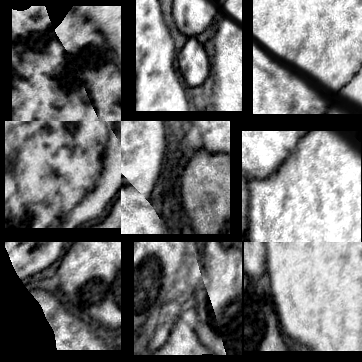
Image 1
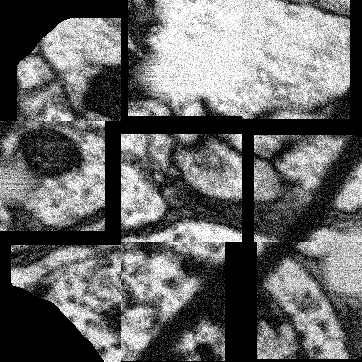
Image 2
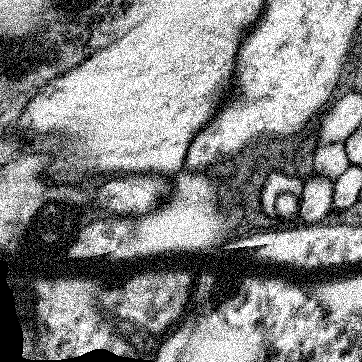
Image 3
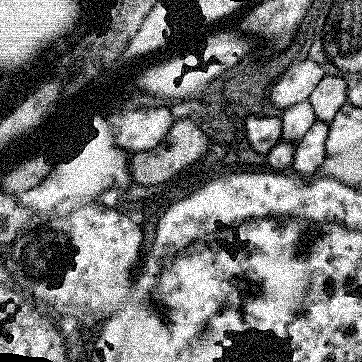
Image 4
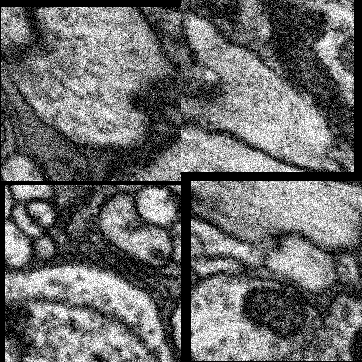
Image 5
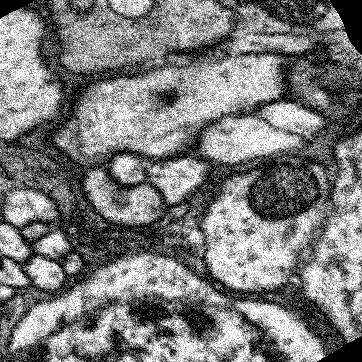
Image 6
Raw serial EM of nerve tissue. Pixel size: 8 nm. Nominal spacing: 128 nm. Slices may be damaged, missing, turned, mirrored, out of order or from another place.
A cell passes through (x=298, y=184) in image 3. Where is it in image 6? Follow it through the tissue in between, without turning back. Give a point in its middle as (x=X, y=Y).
(x=34, y=232)

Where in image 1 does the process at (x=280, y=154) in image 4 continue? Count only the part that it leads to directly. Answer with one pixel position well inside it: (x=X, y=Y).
(x=194, y=4)

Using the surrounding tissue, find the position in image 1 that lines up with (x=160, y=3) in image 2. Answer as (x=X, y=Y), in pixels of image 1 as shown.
(x=319, y=293)

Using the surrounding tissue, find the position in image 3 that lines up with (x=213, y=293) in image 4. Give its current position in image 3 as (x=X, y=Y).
(x=279, y=301)

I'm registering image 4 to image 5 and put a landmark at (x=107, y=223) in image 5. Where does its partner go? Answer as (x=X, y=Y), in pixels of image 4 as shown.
(x=207, y=146)

